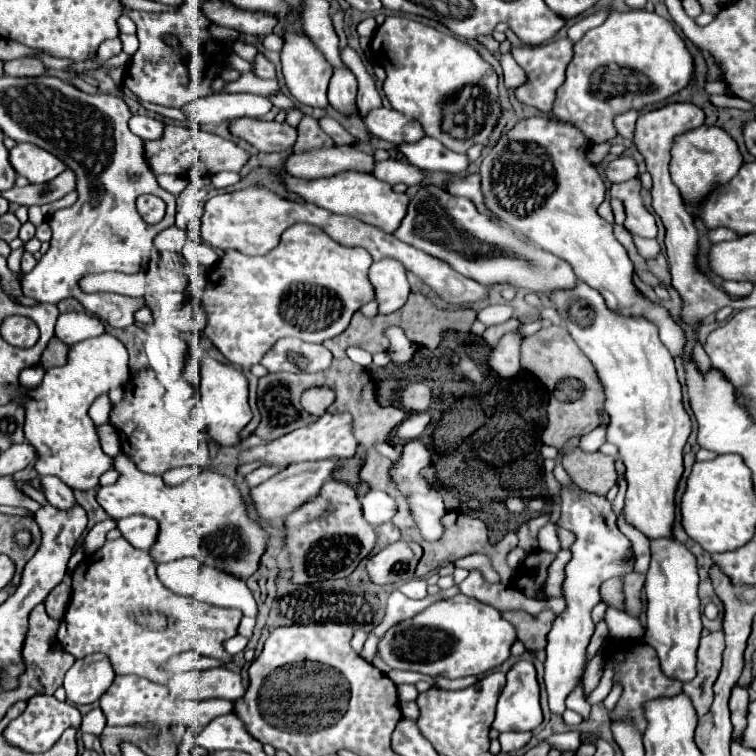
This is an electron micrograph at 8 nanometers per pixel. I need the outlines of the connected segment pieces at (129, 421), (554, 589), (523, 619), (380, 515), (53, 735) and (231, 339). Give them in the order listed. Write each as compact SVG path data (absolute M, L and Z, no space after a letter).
M151 368L129 376L123 398L113 404L109 414L109 424L113 424L121 440L121 452L127 454L141 472L157 476L177 466L205 468L209 464L207 436L203 432L189 432L185 420L167 414L163 408L163 394L165 388Z
M561 550L555 558L555 562L549 566L549 576L547 582L543 586L543 592L553 598L553 596L561 596L561 584L565 580L565 564L571 560L571 552L569 550Z
M503 610L501 614L517 628L517 638L525 644L527 650L535 652L545 648L549 628L555 620L555 614L551 610L543 610L537 618L529 616L523 610Z
M371 490L367 496L361 496L361 506L365 520L371 526L381 526L397 514L397 502L381 490Z
M39 694L27 702L27 710L9 724L9 732L5 730L3 736L7 742L19 746L25 752L45 752L59 740L59 736L67 728L71 728L71 726L79 728L79 724L81 724L81 714L75 706L71 706L67 702L59 702L55 696Z
M293 224L291 228L287 228L283 234L281 234L281 242L277 244L277 248L273 248L273 252L265 254L265 256L245 256L245 254L239 254L235 250L231 252L225 252L223 258L219 260L217 268L213 268L209 280L211 280L211 296L205 296L203 300L203 306L207 310L207 316L209 316L209 322L207 322L207 328L203 330L203 334L221 350L221 354L235 366L243 368L243 370L249 370L253 364L259 364L261 358L265 356L265 352L283 336L293 336L293 338L301 338L305 342L313 342L313 344L321 344L325 342L327 338L333 338L337 334L341 334L347 326L349 326L349 320L351 316L367 302L373 300L373 284L369 284L369 266L373 264L373 258L369 256L369 252L365 252L365 248L347 248L343 244L337 244L333 238L329 238L325 232L321 232L321 228L317 226L311 226L311 224Z

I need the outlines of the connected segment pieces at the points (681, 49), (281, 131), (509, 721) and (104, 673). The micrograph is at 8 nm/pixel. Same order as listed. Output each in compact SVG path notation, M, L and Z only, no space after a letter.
M613 12L601 26L591 28L575 44L575 58L567 68L567 80L557 90L553 116L577 126L589 140L607 142L617 136L613 118L631 108L663 102L685 88L693 74L693 58L683 38L655 12Z
M257 118L231 120L229 132L253 144L259 152L287 152L297 140L297 130L289 124L261 122Z
M519 660L507 672L507 684L497 702L493 728L497 732L531 732L543 722L539 684L531 660Z
M93 654L73 664L73 668L65 676L63 688L69 702L77 706L93 704L107 692L107 688L113 684L113 678L115 672L109 658L103 654Z

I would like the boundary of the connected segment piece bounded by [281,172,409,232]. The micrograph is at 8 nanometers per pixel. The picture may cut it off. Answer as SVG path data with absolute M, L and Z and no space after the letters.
M339 172L337 176L317 178L317 180L301 180L301 178L283 174L281 182L289 192L295 192L309 204L331 210L333 214L353 216L353 218L357 218L365 224L373 224L385 232L395 232L399 228L401 220L405 218L407 204L409 204L407 194L397 194L391 190L389 184L377 180L373 174L363 174L363 172Z

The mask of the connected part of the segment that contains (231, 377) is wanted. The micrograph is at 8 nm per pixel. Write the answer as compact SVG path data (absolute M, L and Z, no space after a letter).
M207 354L201 356L199 362L201 362L201 386L197 386L197 390L199 390L199 406L203 408L207 418L207 432L221 446L237 446L241 440L239 438L241 430L253 418L247 402L247 378L243 372L235 370L233 366L221 364Z

